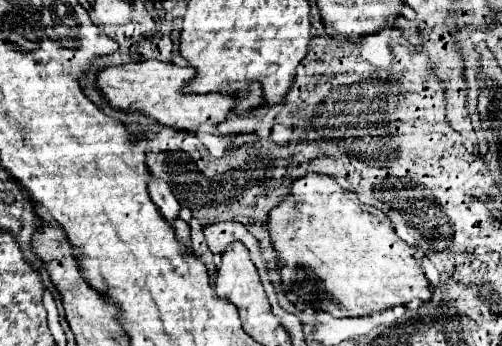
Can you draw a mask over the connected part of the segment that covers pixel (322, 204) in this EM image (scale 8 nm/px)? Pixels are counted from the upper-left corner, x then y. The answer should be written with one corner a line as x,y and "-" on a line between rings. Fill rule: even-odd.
308,172
306,176
294,180
290,196
276,206
268,216
268,230
278,252
278,266
282,268
282,284
286,296
298,310
312,306
324,310
334,318
366,316
382,308
392,308
396,304
408,304
414,298
430,300
428,280
414,260
414,248
406,242
400,242
392,234
392,224
380,210
362,204
358,196
350,190
344,190
334,178
-
302,202
298,208
296,204

